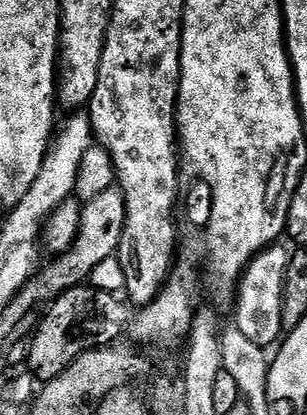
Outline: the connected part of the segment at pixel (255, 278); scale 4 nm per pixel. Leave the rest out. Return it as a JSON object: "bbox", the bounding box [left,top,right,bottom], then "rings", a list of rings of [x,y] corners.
{"bbox":[233,243,290,347],"rings":[[[276,243],[267,249],[262,249],[247,264],[240,276],[237,296],[234,298],[236,301],[233,325],[234,328],[241,331],[241,335],[245,335],[252,343],[270,347],[271,344],[274,346],[284,336],[285,330],[281,323],[281,303],[283,302],[285,271],[289,267],[290,258],[288,246]]]}

